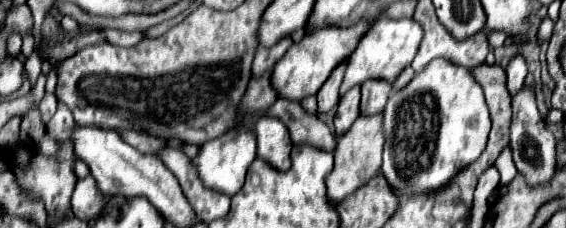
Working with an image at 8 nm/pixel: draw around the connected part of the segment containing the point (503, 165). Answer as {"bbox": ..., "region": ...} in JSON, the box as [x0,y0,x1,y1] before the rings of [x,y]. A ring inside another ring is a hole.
{"bbox":[495,147,517,187],"region":[[[509,147],[503,149],[503,153],[501,153],[499,159],[495,161],[495,167],[497,167],[499,173],[501,173],[501,187],[507,187],[509,181],[513,181],[515,175],[517,175],[517,169],[515,169],[515,165],[513,165],[511,149],[509,149]]]}

